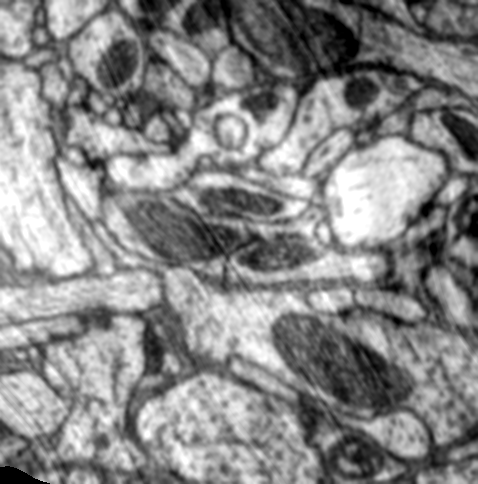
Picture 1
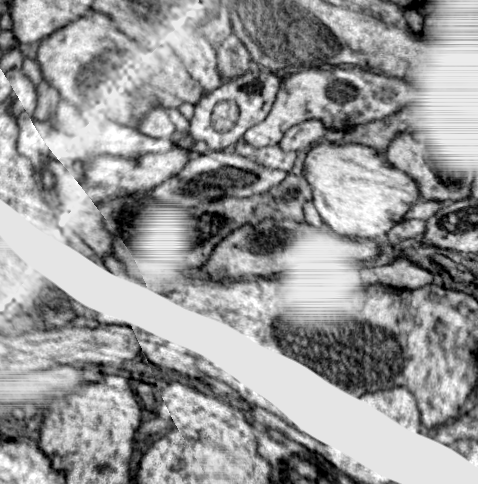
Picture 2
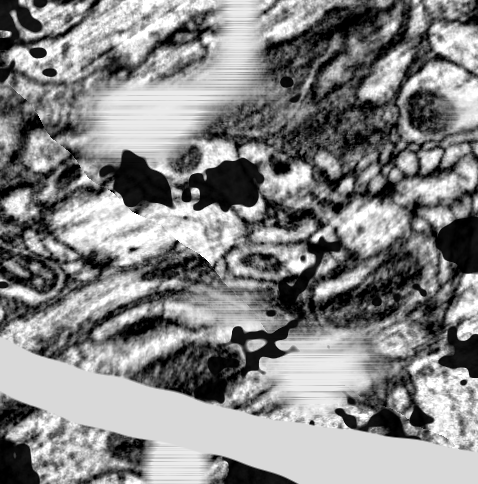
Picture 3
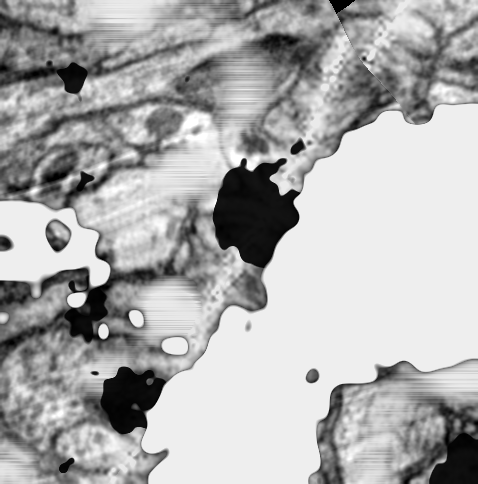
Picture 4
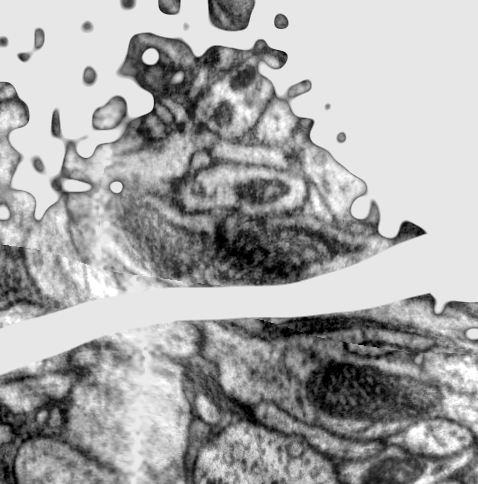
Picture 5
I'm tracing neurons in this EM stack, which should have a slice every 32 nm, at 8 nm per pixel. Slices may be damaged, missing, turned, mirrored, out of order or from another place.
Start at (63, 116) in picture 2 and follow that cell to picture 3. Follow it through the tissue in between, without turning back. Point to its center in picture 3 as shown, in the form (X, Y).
(429, 160)

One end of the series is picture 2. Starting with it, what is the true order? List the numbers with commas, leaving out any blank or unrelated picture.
2, 1, 4, 5, 3

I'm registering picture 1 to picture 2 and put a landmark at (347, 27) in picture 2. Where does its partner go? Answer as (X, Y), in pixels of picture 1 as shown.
(362, 25)

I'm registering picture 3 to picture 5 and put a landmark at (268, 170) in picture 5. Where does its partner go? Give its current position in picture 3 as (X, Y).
(262, 246)

